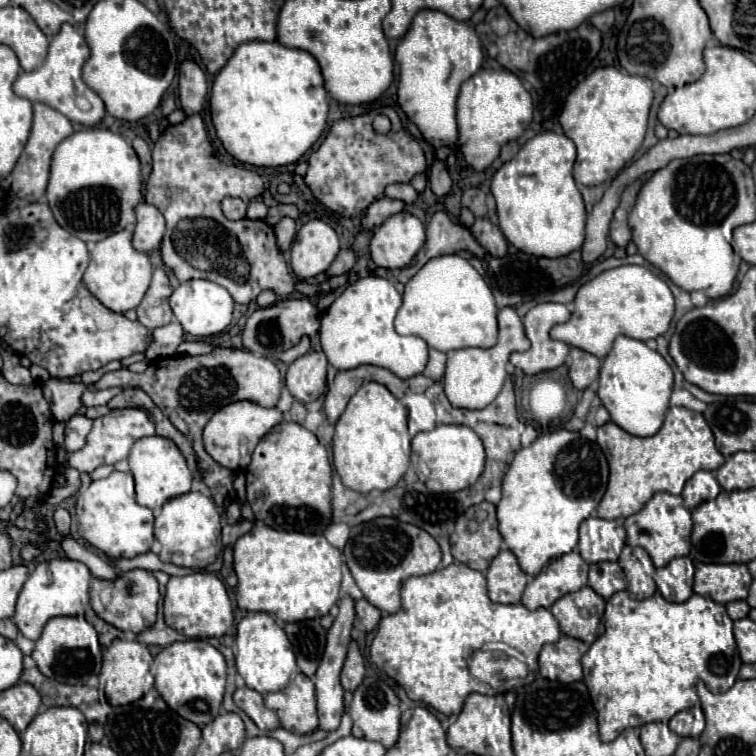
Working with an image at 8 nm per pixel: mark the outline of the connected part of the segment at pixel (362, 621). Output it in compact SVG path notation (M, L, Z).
M365 599L357 601L355 611L357 611L355 627L357 627L359 631L363 631L363 633L373 631L373 629L379 625L379 621L381 621L381 611L379 611L377 607L373 607L373 605L371 605L369 601L365 601Z

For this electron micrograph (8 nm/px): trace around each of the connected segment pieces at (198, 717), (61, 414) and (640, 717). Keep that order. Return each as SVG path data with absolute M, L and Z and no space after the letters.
M205 639L177 641L155 657L155 689L177 715L203 727L219 715L225 693L225 669L225 657Z
M49 379L43 383L45 399L49 399L53 417L57 421L69 421L81 409L81 393L87 387L83 383L67 383L61 379Z
M619 591L607 601L605 633L589 647L581 663L603 741L613 741L627 727L641 727L651 721L667 723L675 713L699 703L697 681L705 681L711 693L721 693L737 681L741 669L741 657L737 655L737 643L733 637L733 621L729 619L725 605L697 593L685 603L669 603L659 593L635 601L627 591Z

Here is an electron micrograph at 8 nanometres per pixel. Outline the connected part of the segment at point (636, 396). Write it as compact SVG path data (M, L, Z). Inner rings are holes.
M619 335L615 339L613 349L603 361L597 391L601 403L611 415L611 421L637 437L655 435L665 419L671 391L673 371L667 365L667 361L657 351L649 349L643 341Z

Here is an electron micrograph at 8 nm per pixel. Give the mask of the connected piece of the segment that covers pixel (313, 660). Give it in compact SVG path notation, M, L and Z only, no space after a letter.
M319 619L285 623L283 629L289 635L299 669L313 679L325 649L325 629L319 625Z

